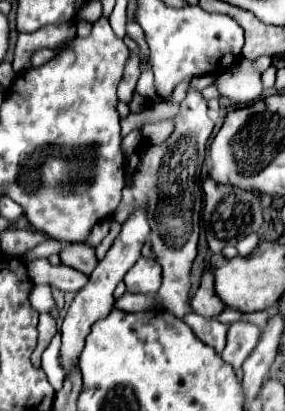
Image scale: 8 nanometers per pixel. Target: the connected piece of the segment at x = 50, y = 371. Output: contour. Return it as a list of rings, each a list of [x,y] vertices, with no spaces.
[[[57,332],[43,352],[43,372],[55,390],[61,390],[65,372],[61,372],[61,334]]]

